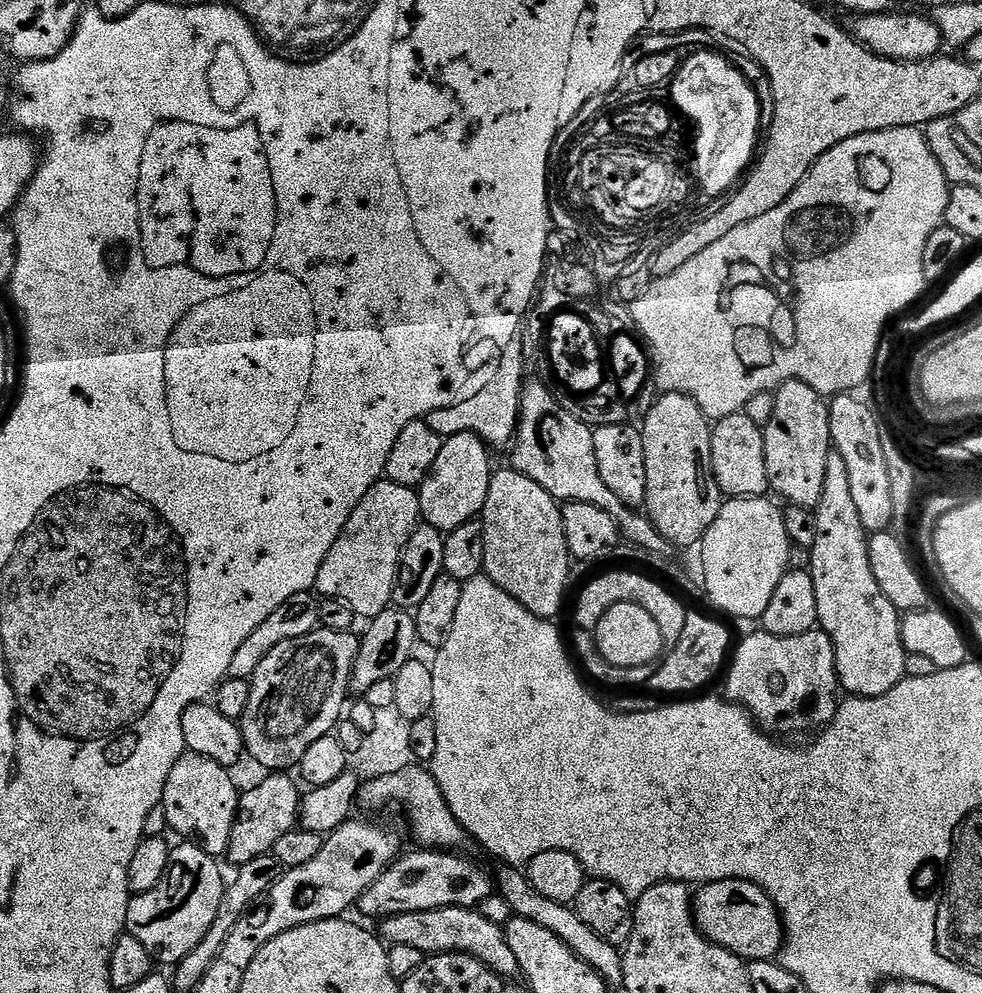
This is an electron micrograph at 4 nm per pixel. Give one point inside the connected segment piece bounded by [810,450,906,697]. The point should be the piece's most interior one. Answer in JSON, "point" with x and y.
{"point":[864,626]}

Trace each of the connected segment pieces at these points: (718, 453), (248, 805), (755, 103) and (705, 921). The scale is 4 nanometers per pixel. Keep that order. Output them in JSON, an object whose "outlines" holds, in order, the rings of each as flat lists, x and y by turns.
{"outlines":[[[735,412,712,424,712,469,721,493,728,498,760,498,769,491,764,453,764,429,754,426,745,412]],[[268,774,261,784,253,786,249,792,245,791,240,798,240,810,236,813,236,821,234,822,234,830,230,834,230,846,226,853,226,860,234,864,233,866,241,866,248,862,254,861,256,858,262,858,269,855,274,846,274,842,278,842,278,838,282,838,282,834,286,834,292,828,297,827,300,819,300,802,302,799,301,789,296,789,297,781,291,780,288,774]],[[700,56,700,60,692,60,692,64,684,68,675,85,675,97,681,107,699,123,699,172,704,180,702,186,712,198,723,197,743,177,755,157,759,141,760,100,731,64,729,59]],[[719,880,703,885,695,893,692,914,703,936,745,962,775,961,784,947,784,923,780,920,780,912,772,899,754,882]]]}

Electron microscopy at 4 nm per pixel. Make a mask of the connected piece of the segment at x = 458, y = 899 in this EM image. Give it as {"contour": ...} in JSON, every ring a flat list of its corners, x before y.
{"contour":[[452,850,405,851,362,894,358,912,364,916,387,918,435,908,476,908,487,896,493,895,494,880,480,864]]}

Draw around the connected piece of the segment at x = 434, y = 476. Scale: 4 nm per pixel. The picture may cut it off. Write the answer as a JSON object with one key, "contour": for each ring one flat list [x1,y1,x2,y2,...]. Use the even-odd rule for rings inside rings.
{"contour":[[472,432,454,434,445,439,442,450,438,450,438,459,435,460,430,474,418,489,423,523,447,534,466,521,477,519,483,513,494,471,494,465,488,455,488,445]]}

